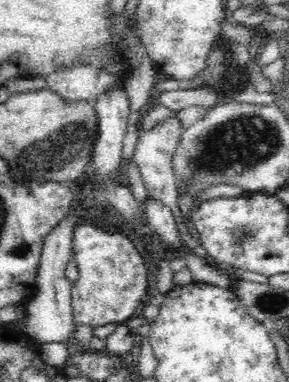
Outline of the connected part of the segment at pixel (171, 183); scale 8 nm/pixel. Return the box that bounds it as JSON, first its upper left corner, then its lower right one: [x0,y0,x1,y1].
[132,114,199,251]

